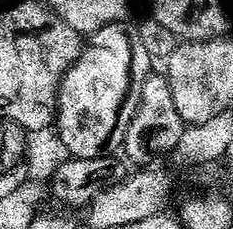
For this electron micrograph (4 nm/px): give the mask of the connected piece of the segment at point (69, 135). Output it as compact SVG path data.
M119 24L101 26L98 31L90 35L79 59L63 78L63 84L57 95L57 126L59 122L57 138L65 144L68 153L76 158L108 157L107 141L110 138L115 148L122 147L123 141L127 139L127 129L131 126L132 116L132 111L123 110L123 105L131 94L131 86L132 94L133 91L142 90L145 80L153 73L153 66L151 66L153 59L140 44L134 46L134 50L131 47L130 36L121 27L123 26Z

